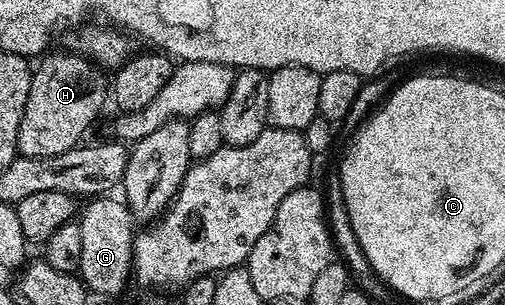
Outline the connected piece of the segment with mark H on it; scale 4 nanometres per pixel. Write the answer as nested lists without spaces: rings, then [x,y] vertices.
[[[70,51],[50,54],[41,56],[42,64],[35,66],[30,76],[28,101],[18,134],[18,155],[24,158],[53,157],[79,146],[90,123],[97,121],[102,106],[108,103],[108,79],[102,76],[103,68],[95,60]]]

